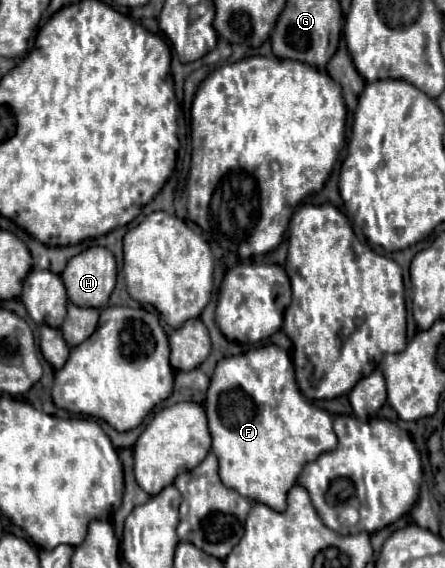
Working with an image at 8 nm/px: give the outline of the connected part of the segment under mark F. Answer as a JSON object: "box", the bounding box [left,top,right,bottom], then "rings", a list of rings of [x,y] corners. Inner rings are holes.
{"box":[204,343,336,511],"rings":[[[272,343],[218,361],[204,407],[212,433],[212,451],[218,457],[218,473],[222,483],[238,491],[242,497],[264,503],[274,511],[286,509],[286,493],[296,483],[304,463],[314,461],[320,453],[332,451],[336,447],[331,414],[316,407],[300,393],[294,381],[291,356],[282,347]]]}

